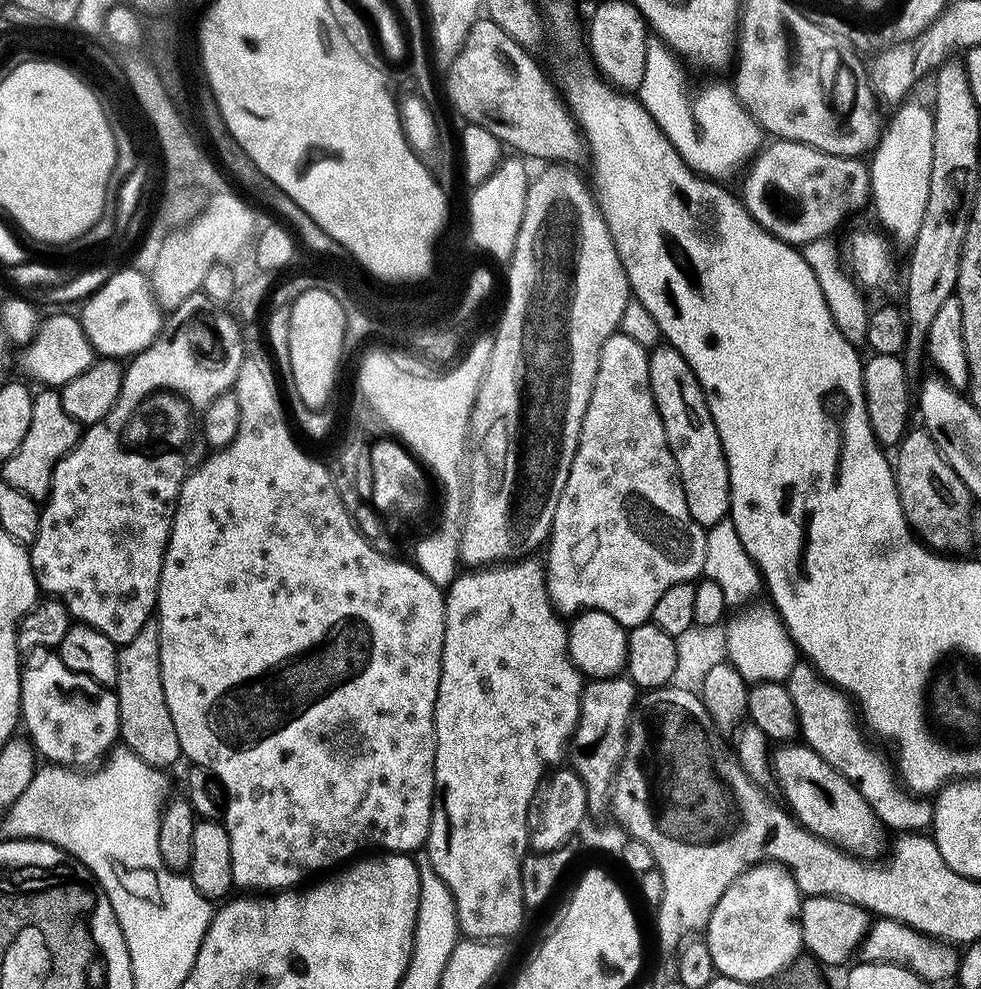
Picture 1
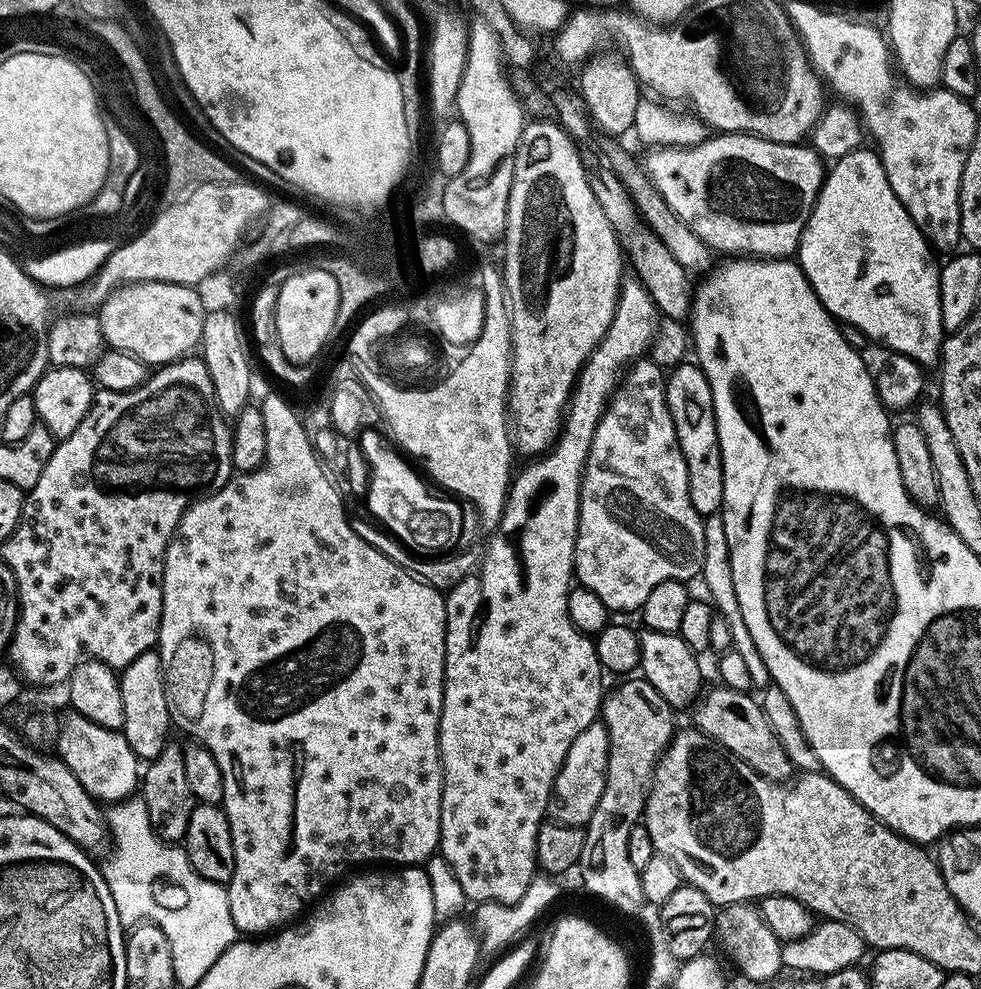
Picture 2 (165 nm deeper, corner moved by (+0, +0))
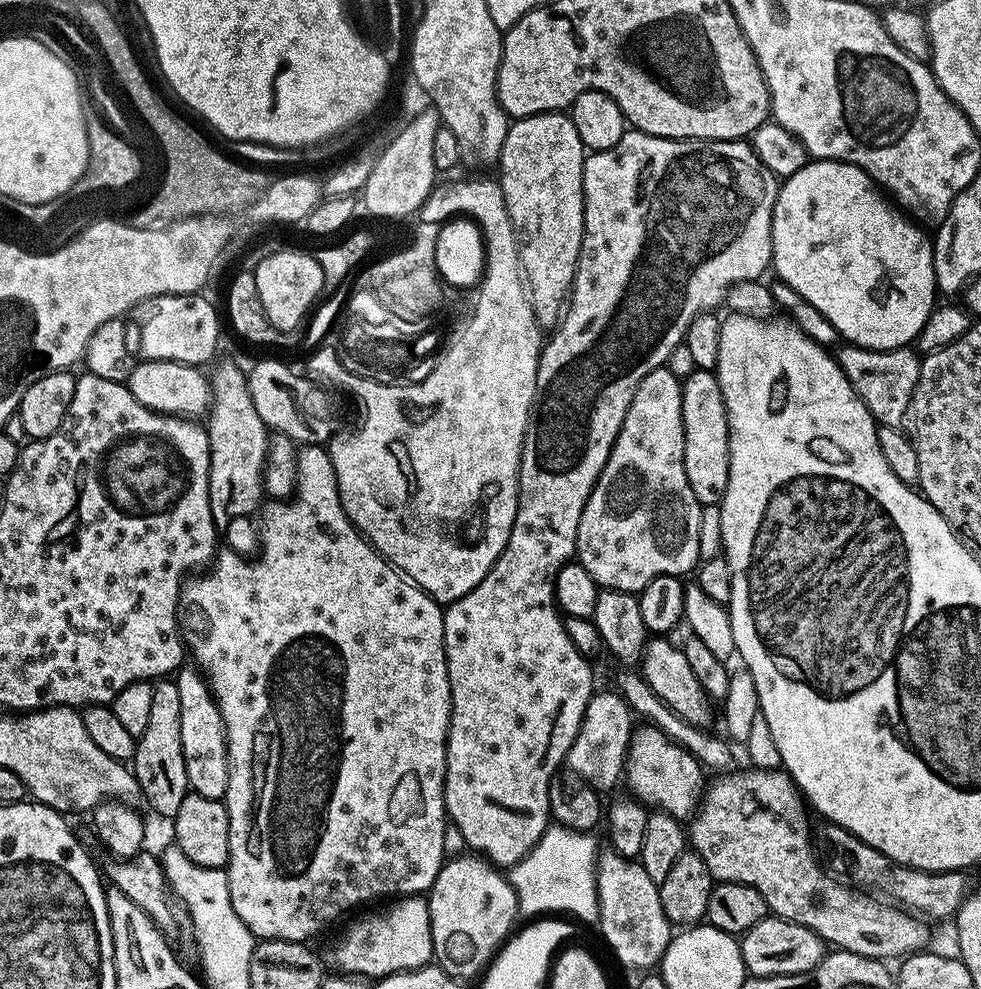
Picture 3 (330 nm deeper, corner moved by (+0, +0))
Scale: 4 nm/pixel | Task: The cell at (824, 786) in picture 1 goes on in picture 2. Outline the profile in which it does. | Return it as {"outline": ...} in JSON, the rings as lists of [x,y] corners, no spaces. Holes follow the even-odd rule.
{"outline":[[[723,686],[715,687],[709,692],[707,689],[695,701],[695,727],[699,728],[701,732],[705,732],[710,739],[715,740],[726,750],[730,750],[730,754],[734,754],[737,760],[746,762],[746,766],[750,766],[767,780],[787,781],[793,775],[794,765],[786,754],[782,742],[778,742],[778,738],[766,718],[761,701],[757,697],[755,700],[748,692],[739,692]]]}

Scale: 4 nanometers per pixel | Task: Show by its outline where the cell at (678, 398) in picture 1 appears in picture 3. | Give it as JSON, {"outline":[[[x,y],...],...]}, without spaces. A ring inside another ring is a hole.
{"outline":[[[699,370],[683,377],[682,422],[684,423],[684,469],[686,482],[694,490],[701,506],[716,506],[724,499],[730,482],[730,442],[728,411],[722,398],[722,386],[715,372]]]}

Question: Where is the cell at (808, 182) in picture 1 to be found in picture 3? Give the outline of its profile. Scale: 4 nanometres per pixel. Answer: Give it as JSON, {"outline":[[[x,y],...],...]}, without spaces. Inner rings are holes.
{"outline":[[[628,130],[625,131],[622,139],[620,139],[610,150],[585,155],[584,233],[582,234],[580,257],[578,258],[576,273],[572,279],[572,290],[568,293],[566,311],[561,315],[556,327],[551,329],[549,336],[552,337],[550,337],[549,340],[547,337],[546,343],[543,345],[540,353],[540,365],[536,371],[538,407],[535,409],[534,415],[531,417],[528,429],[526,430],[526,434],[524,435],[524,449],[520,455],[520,505],[516,507],[514,526],[510,530],[510,538],[502,550],[502,554],[494,562],[494,566],[488,571],[486,578],[482,578],[482,582],[478,586],[474,586],[474,590],[470,590],[470,594],[458,598],[453,604],[449,604],[444,608],[444,649],[446,650],[448,677],[450,678],[450,690],[452,691],[452,717],[450,718],[450,726],[448,727],[448,769],[446,770],[446,778],[444,779],[444,810],[447,819],[451,821],[451,823],[456,824],[458,830],[462,830],[462,838],[464,839],[465,845],[467,845],[469,849],[475,850],[479,855],[483,856],[485,860],[491,860],[493,864],[499,866],[501,869],[511,869],[512,865],[519,862],[519,860],[521,860],[523,856],[539,842],[545,828],[549,827],[550,813],[548,811],[548,783],[551,782],[553,776],[555,776],[557,772],[561,771],[562,765],[567,761],[570,746],[574,742],[574,738],[578,734],[578,730],[584,721],[586,706],[590,702],[592,695],[594,695],[594,687],[592,688],[592,668],[588,665],[590,664],[589,657],[583,656],[582,653],[577,650],[574,642],[571,641],[570,634],[568,634],[564,628],[562,613],[560,609],[556,607],[556,575],[558,574],[560,567],[569,563],[569,561],[575,557],[576,539],[578,538],[578,522],[582,518],[582,510],[586,506],[586,502],[594,490],[597,478],[600,477],[602,470],[606,466],[606,458],[610,458],[610,450],[614,446],[614,442],[622,430],[622,422],[626,418],[626,410],[630,406],[630,402],[634,398],[634,394],[638,390],[642,378],[646,378],[646,374],[650,374],[654,370],[658,370],[667,365],[670,354],[674,354],[676,347],[678,347],[679,344],[683,344],[686,330],[690,324],[694,322],[698,314],[719,309],[719,304],[723,305],[725,303],[728,291],[732,289],[734,284],[741,284],[744,280],[760,280],[761,277],[763,277],[763,272],[766,270],[769,271],[772,262],[772,215],[774,214],[774,202],[780,193],[780,185],[781,181],[778,177],[756,157],[756,152],[752,149],[751,143],[745,142],[744,140],[671,140],[670,138],[662,138],[661,136],[651,136],[645,132]]]}

